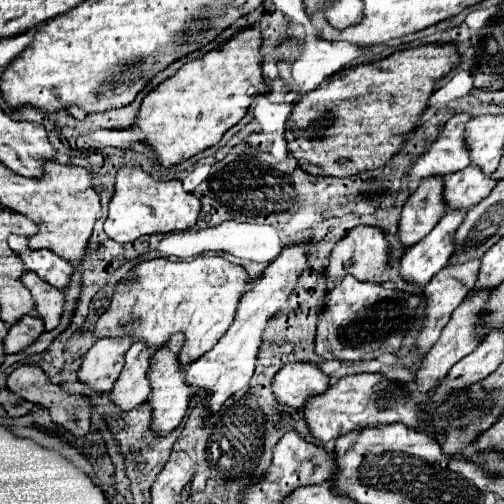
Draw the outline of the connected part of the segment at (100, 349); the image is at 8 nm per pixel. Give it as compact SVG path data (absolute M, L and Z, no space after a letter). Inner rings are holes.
M102 337L98 339L92 349L84 355L82 367L78 371L78 379L88 383L94 391L104 393L112 391L114 381L118 379L126 349L132 345L132 337Z

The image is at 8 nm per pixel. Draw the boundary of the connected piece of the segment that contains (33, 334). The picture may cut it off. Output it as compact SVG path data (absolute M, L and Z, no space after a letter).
M24 315L20 321L16 321L8 329L8 335L4 337L4 351L6 353L18 353L26 345L30 345L42 331L44 331L44 325L42 325L40 317Z

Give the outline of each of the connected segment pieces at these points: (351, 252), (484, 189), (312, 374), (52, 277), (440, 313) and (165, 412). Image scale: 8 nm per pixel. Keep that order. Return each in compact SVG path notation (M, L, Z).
M354 227L330 253L330 261L326 265L326 275L336 281L344 275L354 275L358 281L372 281L376 275L384 273L388 267L390 245L386 233L380 227Z
M468 165L462 171L446 175L446 193L444 199L452 209L470 209L472 205L480 203L494 187L496 179L492 175L486 175L480 167Z
M286 363L276 373L272 387L280 403L302 409L310 397L320 395L330 387L330 375L314 363Z
M36 249L36 251L30 251L26 257L22 257L22 261L26 269L38 273L38 277L50 283L52 287L64 289L68 285L72 263L64 261L56 253L50 253L48 249Z
M470 259L470 261L464 261L464 263L456 263L456 265L446 265L442 271L438 271L430 281L428 285L424 287L424 295L428 297L428 309L426 309L426 321L422 325L422 333L416 341L418 349L420 351L428 351L440 337L440 331L442 327L448 323L452 311L460 305L460 301L474 289L476 281L478 281L478 271L480 271L480 263L482 259Z
M174 333L166 345L162 345L154 357L152 357L152 369L150 369L150 381L152 381L152 393L148 397L148 403L154 411L154 427L156 433L170 433L176 429L182 421L182 417L188 411L188 403L192 397L192 385L184 381L184 369L178 361L180 347L184 345L184 333Z

